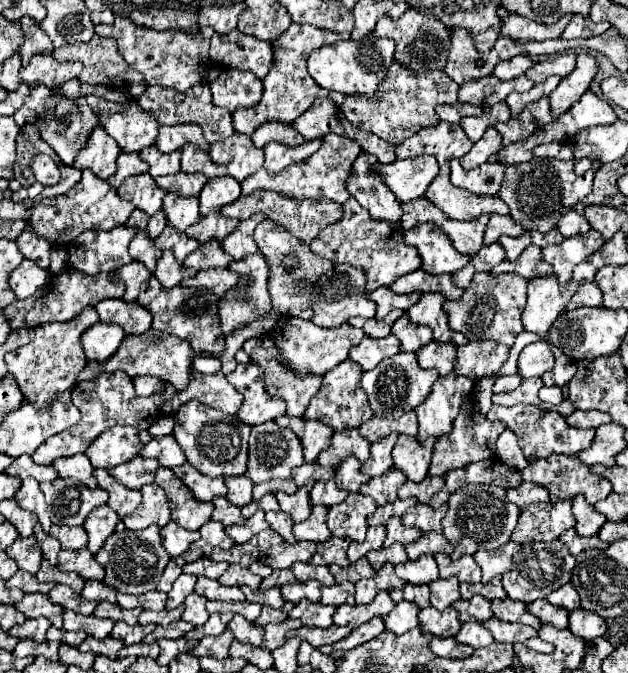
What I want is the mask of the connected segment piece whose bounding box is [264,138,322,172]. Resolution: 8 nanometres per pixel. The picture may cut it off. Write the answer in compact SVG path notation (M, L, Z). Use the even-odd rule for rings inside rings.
M308 140L300 146L286 146L280 142L272 142L264 148L266 152L266 162L264 168L270 172L282 172L284 168L292 166L292 164L300 164L300 160L306 160L308 156L312 156L318 148L320 148L322 140Z

